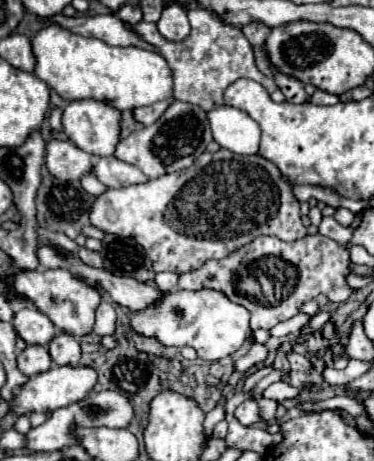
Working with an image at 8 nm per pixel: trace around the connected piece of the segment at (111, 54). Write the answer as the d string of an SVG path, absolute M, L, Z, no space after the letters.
M58 24L42 28L34 40L34 74L58 92L64 100L102 100L116 110L134 110L158 100L172 100L172 68L154 50L138 46L110 46L98 38L86 38L68 32Z

